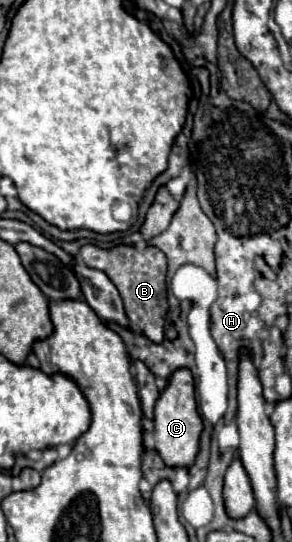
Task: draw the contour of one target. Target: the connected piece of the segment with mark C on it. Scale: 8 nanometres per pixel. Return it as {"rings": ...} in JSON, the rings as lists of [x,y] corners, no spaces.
{"rings":[[[179,369],[171,375],[167,389],[155,403],[153,421],[155,421],[155,451],[169,467],[189,469],[195,463],[195,455],[199,453],[199,437],[203,431],[203,421],[195,401],[195,383],[189,369]]]}

